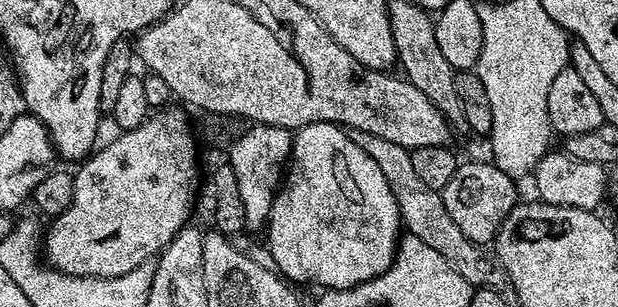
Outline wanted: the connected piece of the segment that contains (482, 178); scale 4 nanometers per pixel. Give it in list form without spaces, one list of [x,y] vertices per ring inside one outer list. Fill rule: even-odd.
[[[464,160],[457,171],[453,171],[453,179],[449,179],[449,183],[445,183],[441,190],[445,211],[449,211],[449,216],[465,234],[465,239],[469,239],[474,245],[486,246],[486,241],[487,244],[494,242],[501,223],[505,223],[505,215],[509,215],[509,211],[513,211],[517,203],[515,185],[516,178],[505,175],[505,171],[501,171],[490,160]]]

